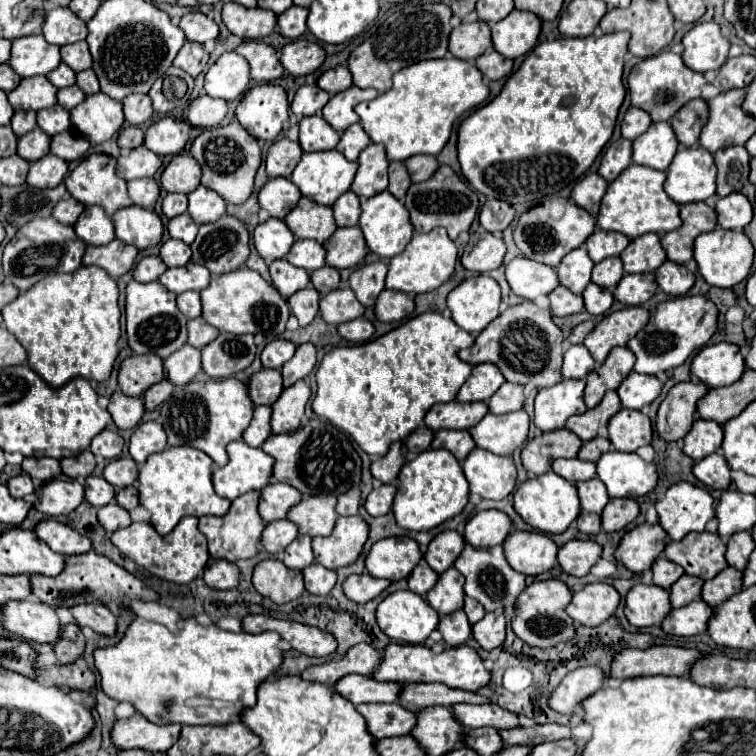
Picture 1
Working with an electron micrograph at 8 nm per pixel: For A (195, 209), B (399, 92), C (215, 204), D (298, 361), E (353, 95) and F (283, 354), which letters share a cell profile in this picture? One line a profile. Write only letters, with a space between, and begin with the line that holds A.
A C
B
D
E
F

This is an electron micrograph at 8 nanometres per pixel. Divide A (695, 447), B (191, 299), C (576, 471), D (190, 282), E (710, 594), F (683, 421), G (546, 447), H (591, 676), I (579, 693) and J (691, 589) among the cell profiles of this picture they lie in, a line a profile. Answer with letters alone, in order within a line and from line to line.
A
B
C
D
E
F
G
H I
J

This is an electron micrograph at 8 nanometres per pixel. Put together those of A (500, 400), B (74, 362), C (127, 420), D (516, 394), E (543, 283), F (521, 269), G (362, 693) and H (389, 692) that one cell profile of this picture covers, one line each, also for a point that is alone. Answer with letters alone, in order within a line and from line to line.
A D
B
C
E F
G H

